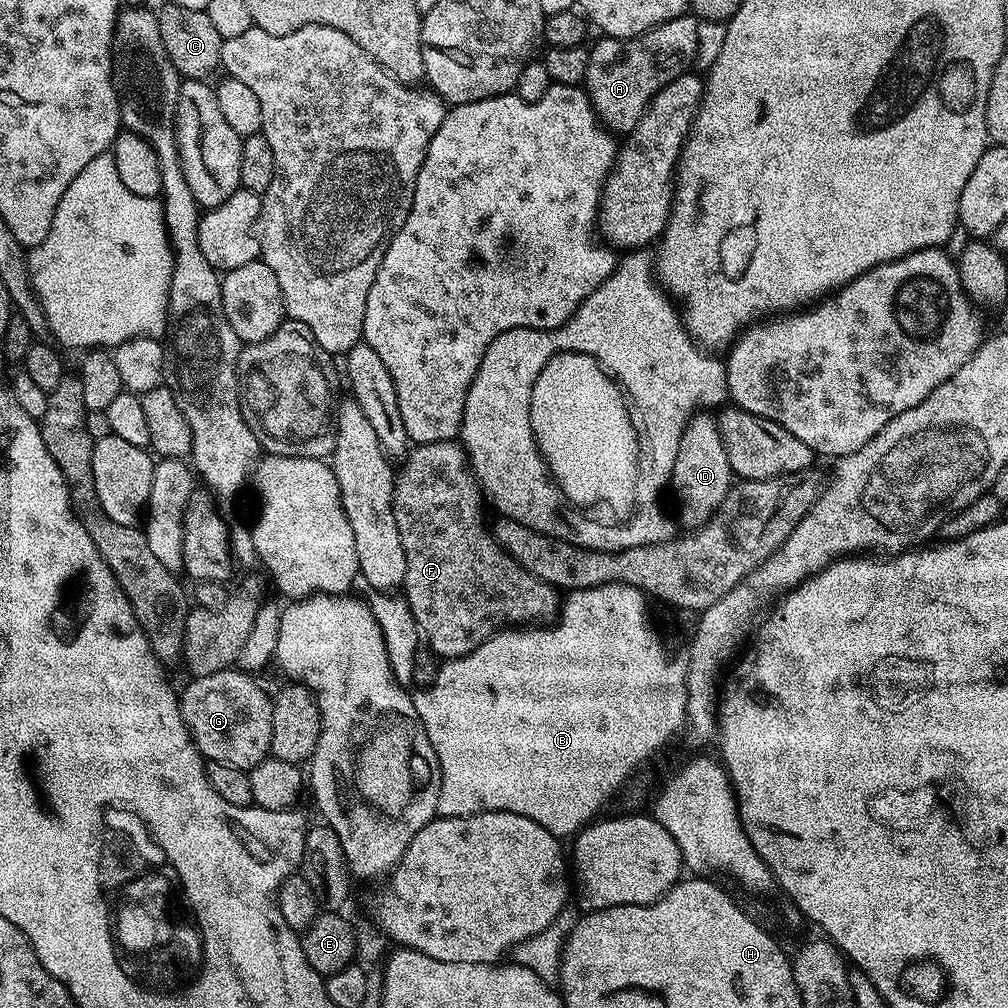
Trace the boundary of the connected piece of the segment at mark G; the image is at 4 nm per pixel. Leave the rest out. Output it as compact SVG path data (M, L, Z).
M233 666L209 676L189 679L179 693L180 713L205 761L251 770L269 759L272 737L272 700L249 673Z

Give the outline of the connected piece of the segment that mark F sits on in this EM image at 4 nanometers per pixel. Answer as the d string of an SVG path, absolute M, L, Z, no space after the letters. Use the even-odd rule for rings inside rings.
M443 440L433 444L417 444L403 457L400 470L394 480L392 489L392 513L394 522L398 522L398 534L402 538L402 550L406 554L406 578L402 585L402 593L408 599L407 611L416 619L418 627L424 631L427 647L431 648L440 658L455 658L465 656L475 650L484 640L489 640L497 632L507 629L509 626L544 626L557 619L562 607L562 596L552 585L534 578L520 564L514 563L506 555L503 548L492 538L492 533L484 528L484 508L486 509L486 497L480 490L480 484L468 463L468 453L464 451L463 443L456 440Z

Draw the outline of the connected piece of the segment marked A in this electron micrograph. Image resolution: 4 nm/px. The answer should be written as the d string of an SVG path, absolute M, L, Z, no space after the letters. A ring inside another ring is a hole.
M685 14L629 40L600 38L596 45L591 45L582 87L597 118L609 132L632 132L660 89L695 65L700 23L695 15Z

